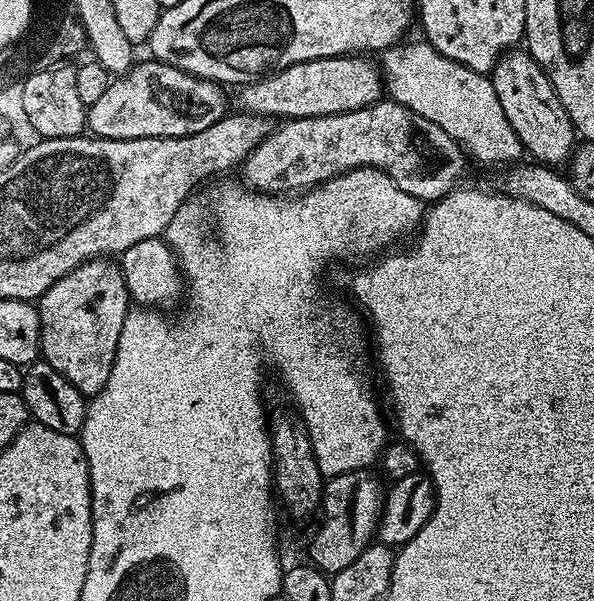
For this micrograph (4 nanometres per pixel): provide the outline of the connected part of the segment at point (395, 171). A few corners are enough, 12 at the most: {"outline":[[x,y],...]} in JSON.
{"outline":[[394,100],[277,124],[244,161],[257,193],[381,169],[441,201],[466,154]]}

